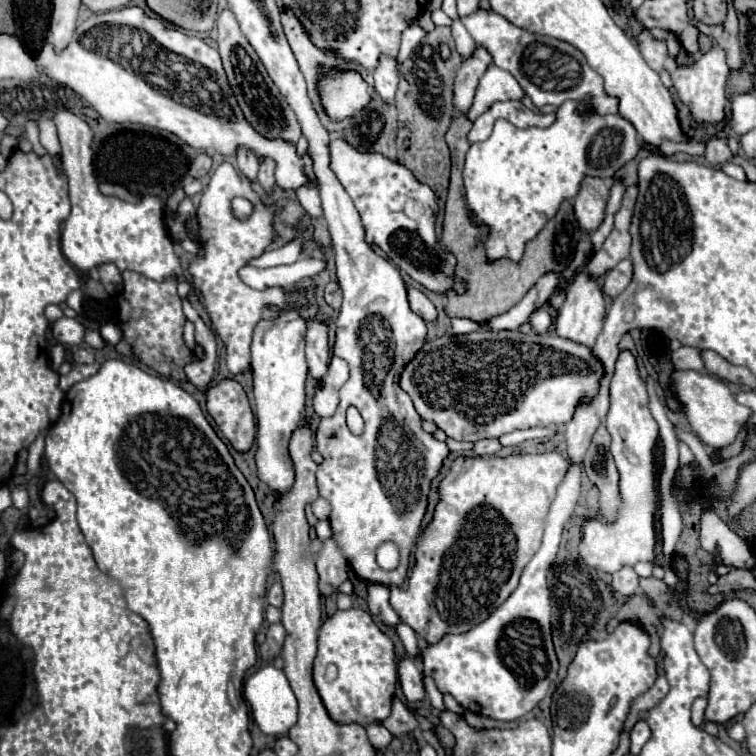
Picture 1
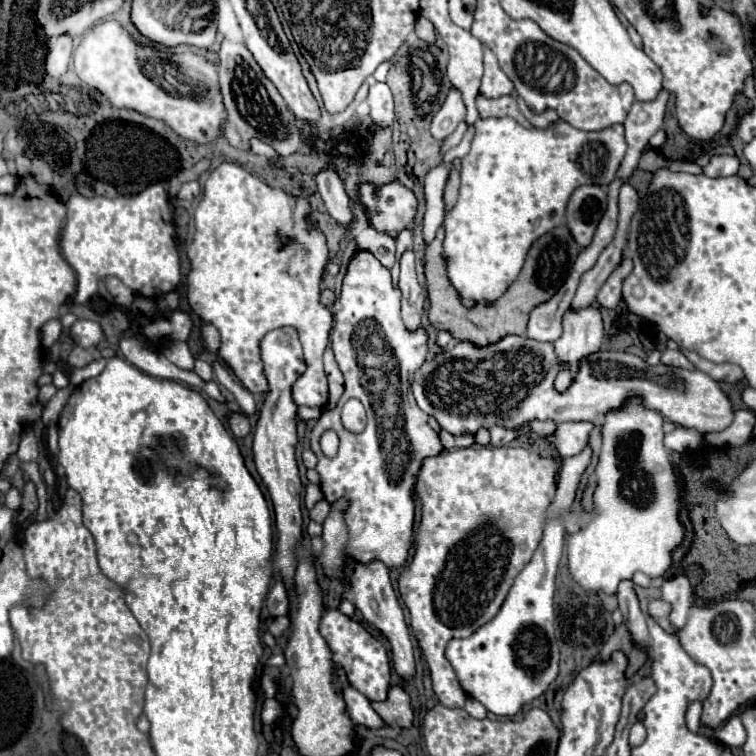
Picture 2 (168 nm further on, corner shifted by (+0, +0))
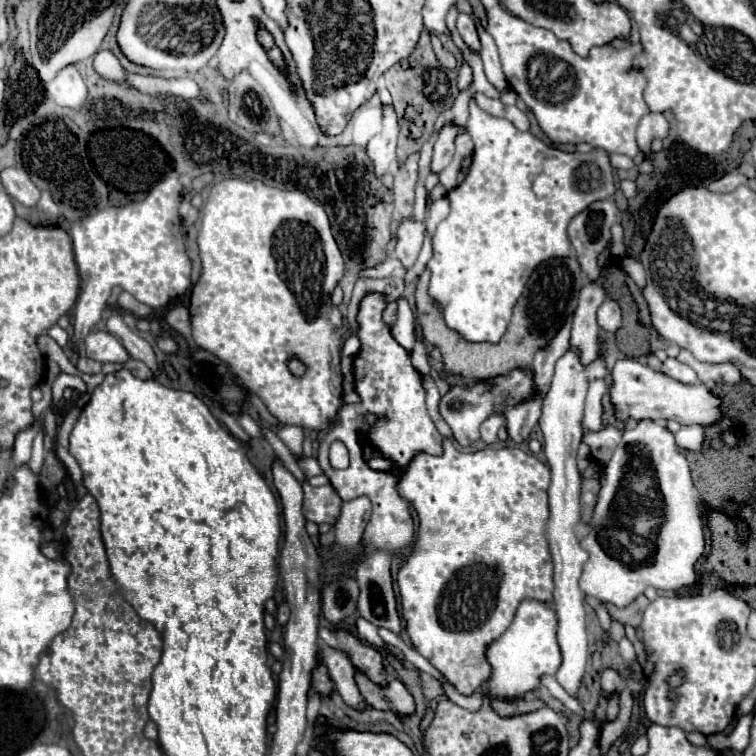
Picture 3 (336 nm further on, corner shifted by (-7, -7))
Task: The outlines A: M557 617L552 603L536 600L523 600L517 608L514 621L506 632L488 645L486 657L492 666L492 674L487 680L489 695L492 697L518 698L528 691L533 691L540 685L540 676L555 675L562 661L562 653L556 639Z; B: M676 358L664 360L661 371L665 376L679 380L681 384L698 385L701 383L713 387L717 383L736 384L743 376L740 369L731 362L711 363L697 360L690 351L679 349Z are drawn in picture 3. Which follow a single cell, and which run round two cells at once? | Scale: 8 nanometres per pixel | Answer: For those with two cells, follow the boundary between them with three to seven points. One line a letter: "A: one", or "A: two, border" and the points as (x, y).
A: one
B: two, border (675, 359), (685, 363), (701, 382)

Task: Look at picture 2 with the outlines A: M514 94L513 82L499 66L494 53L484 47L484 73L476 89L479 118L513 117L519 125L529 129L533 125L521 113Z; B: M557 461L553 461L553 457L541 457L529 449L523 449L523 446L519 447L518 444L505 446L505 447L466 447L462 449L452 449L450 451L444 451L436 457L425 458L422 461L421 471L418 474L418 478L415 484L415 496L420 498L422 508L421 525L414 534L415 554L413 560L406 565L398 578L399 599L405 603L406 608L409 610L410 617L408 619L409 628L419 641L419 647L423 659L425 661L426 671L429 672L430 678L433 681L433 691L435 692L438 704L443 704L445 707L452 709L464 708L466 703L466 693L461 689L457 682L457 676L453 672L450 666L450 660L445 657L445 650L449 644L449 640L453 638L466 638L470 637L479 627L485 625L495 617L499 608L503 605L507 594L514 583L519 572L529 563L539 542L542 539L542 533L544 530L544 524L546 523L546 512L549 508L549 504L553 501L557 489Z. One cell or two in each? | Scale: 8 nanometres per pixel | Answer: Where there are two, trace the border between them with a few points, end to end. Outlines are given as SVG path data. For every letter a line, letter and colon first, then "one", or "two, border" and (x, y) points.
A: two, border (476, 93), (486, 97), (514, 94)
B: one

